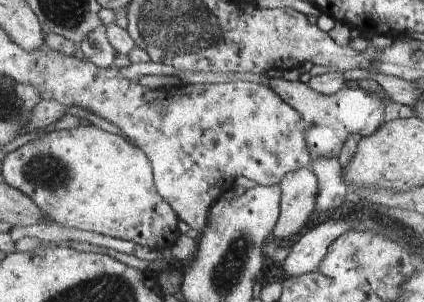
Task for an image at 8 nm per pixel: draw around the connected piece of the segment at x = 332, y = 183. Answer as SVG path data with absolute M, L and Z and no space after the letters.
M338 157L313 158L312 171L319 179L319 196L317 199L317 213L332 212L347 204L347 183L343 178L343 168Z

